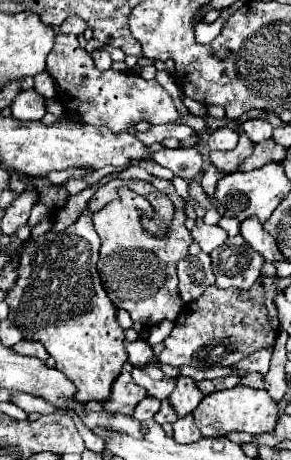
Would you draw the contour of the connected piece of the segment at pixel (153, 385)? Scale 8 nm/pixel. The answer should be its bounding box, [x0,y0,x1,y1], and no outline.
[131,369,177,399]

